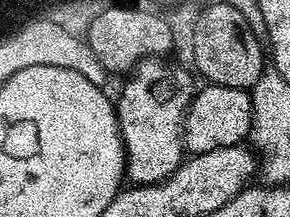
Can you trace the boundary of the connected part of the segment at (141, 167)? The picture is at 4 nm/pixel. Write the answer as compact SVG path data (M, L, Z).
M151 59L135 65L129 76L123 80L127 81L122 85L122 94L116 97L118 130L122 132L122 145L126 148L125 176L129 180L131 177L135 186L154 185L165 177L171 177L184 160L182 124L190 100L194 98L196 84L194 85L188 70L181 69L178 65L169 65L168 62L166 59Z

